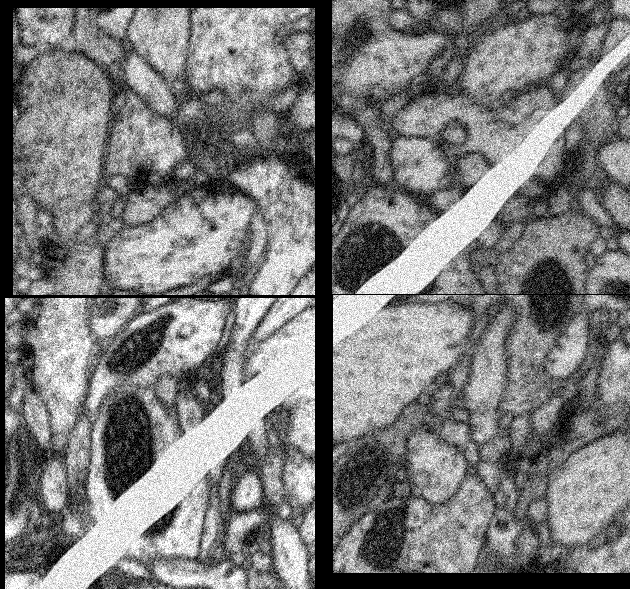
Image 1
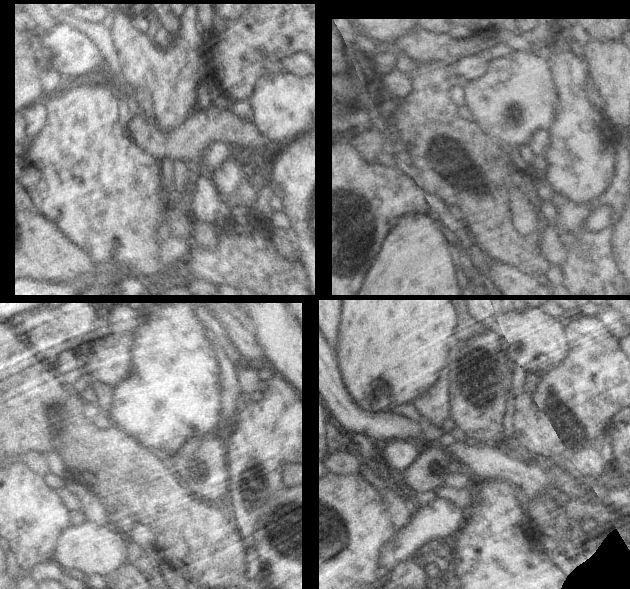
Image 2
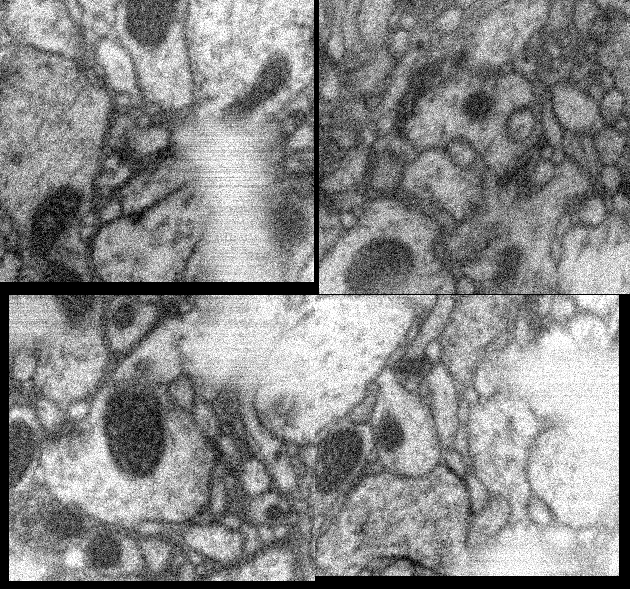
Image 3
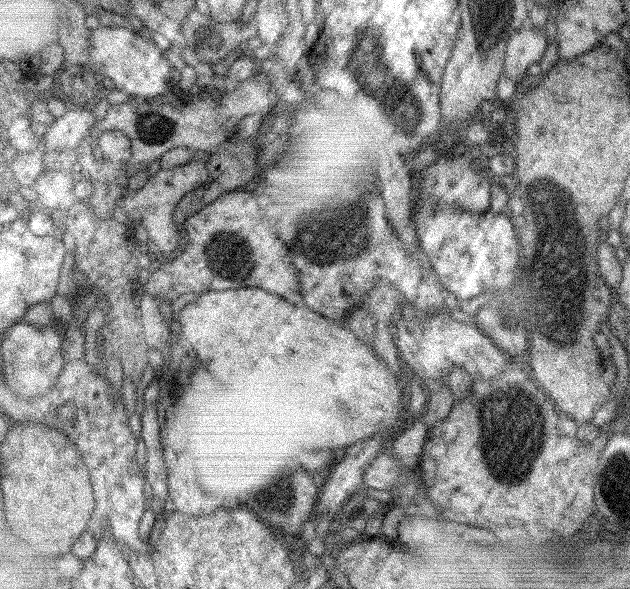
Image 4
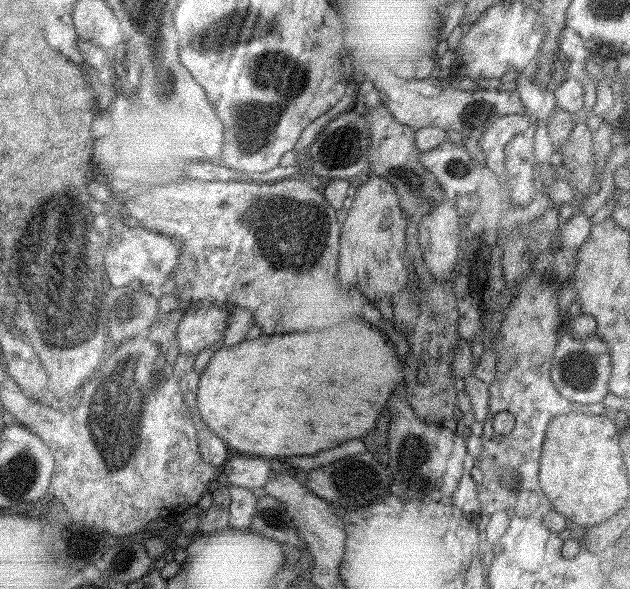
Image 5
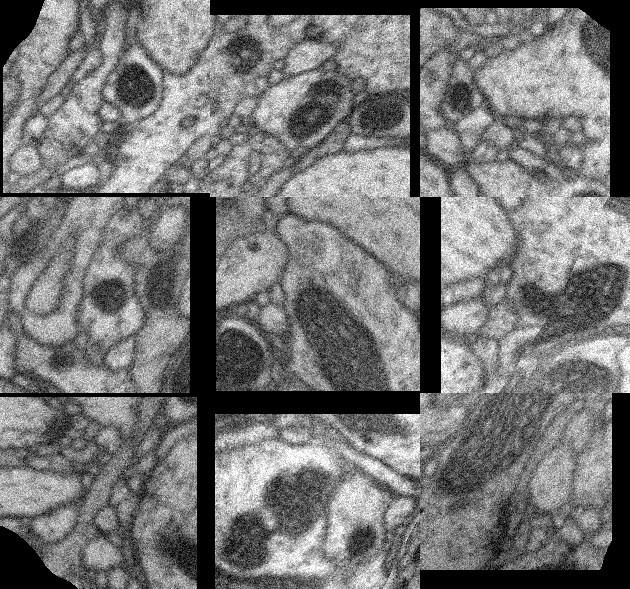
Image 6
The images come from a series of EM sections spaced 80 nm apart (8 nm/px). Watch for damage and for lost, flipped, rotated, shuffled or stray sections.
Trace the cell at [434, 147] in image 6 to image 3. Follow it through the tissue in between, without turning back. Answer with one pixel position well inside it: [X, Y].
[254, 479]

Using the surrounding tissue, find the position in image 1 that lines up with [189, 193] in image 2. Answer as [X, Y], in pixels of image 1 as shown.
[303, 126]

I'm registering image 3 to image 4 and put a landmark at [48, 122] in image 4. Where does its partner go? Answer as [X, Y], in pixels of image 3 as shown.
[587, 90]

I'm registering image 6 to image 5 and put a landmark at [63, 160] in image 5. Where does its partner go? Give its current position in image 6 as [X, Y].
[424, 521]

